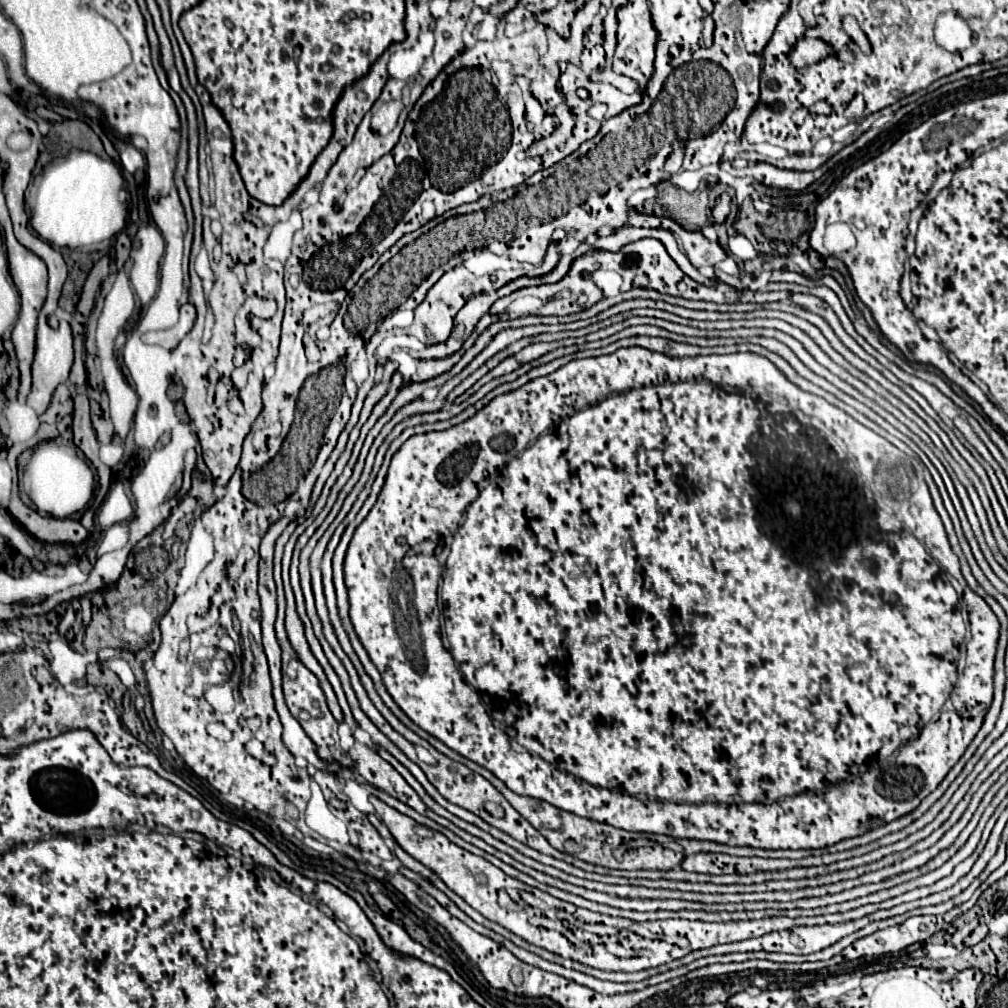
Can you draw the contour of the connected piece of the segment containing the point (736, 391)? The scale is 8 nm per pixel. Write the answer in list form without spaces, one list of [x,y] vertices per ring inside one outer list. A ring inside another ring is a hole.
[[[620,348],[620,350],[616,350],[616,352],[614,352],[614,354],[610,354],[610,356],[600,356],[600,358],[586,358],[586,360],[572,360],[572,362],[568,362],[568,364],[566,364],[566,366],[562,366],[562,368],[560,368],[560,370],[556,370],[556,372],[552,372],[552,374],[548,374],[548,376],[544,376],[544,378],[536,378],[536,380],[532,380],[532,382],[528,382],[528,384],[524,384],[524,386],[522,386],[522,388],[518,388],[518,390],[514,390],[514,392],[508,392],[508,394],[502,394],[502,396],[496,396],[496,398],[494,398],[494,400],[492,400],[492,402],[490,402],[490,404],[488,404],[488,406],[484,406],[484,408],[482,408],[482,410],[480,410],[480,412],[478,412],[478,414],[476,414],[476,416],[472,416],[472,418],[468,418],[468,420],[466,420],[466,422],[462,422],[462,424],[458,424],[458,426],[452,426],[452,428],[448,428],[448,430],[442,430],[442,432],[430,432],[430,434],[420,434],[420,436],[412,436],[412,438],[410,438],[410,440],[408,440],[408,442],[406,442],[406,444],[404,444],[404,446],[402,446],[402,448],[400,448],[400,450],[398,450],[398,452],[396,452],[396,454],[394,454],[394,458],[392,458],[392,462],[390,462],[390,468],[388,468],[388,476],[386,476],[386,482],[384,482],[384,488],[382,488],[382,492],[380,492],[380,496],[378,496],[378,500],[376,500],[376,504],[374,504],[374,508],[372,508],[372,510],[370,510],[370,514],[368,514],[368,516],[366,516],[366,520],[364,520],[364,522],[362,522],[362,524],[360,524],[360,526],[358,526],[358,528],[356,528],[356,532],[354,532],[354,536],[352,536],[352,542],[350,542],[350,546],[348,546],[348,552],[346,552],[346,562],[344,562],[344,580],[345,580],[345,584],[346,584],[346,586],[348,586],[348,596],[350,596],[350,620],[352,620],[352,624],[354,624],[354,630],[356,630],[356,634],[358,634],[358,638],[360,638],[360,642],[362,642],[362,646],[364,646],[364,648],[366,648],[366,652],[368,652],[368,656],[370,656],[370,660],[372,660],[372,662],[374,662],[374,664],[376,664],[376,668],[378,668],[378,672],[380,672],[380,674],[382,674],[382,680],[384,680],[384,686],[386,686],[386,690],[388,690],[388,694],[390,694],[390,696],[392,696],[392,698],[394,698],[394,702],[396,702],[396,704],[398,704],[398,706],[400,706],[400,708],[402,708],[402,712],[404,712],[404,714],[406,714],[406,716],[408,716],[408,718],[410,718],[410,720],[412,720],[412,722],[414,722],[414,724],[418,724],[418,726],[420,726],[420,728],[422,728],[422,730],[426,730],[426,732],[428,732],[428,734],[432,734],[432,736],[436,736],[436,738],[438,738],[438,740],[440,740],[440,742],[444,742],[444,744],[446,744],[446,746],[448,746],[448,748],[452,748],[452,750],[456,750],[456,752],[458,752],[458,754],[462,754],[462,756],[464,756],[464,758],[468,758],[468,760],[472,760],[472,762],[476,762],[476,764],[480,764],[480,766],[484,766],[484,768],[486,768],[486,770],[490,770],[490,772],[492,772],[492,774],[494,774],[494,776],[496,776],[496,778],[500,778],[500,780],[502,780],[502,782],[504,782],[504,784],[506,784],[506,786],[508,786],[508,788],[510,788],[510,790],[512,790],[512,792],[516,792],[516,794],[522,794],[522,796],[530,796],[530,798],[538,798],[538,800],[544,800],[544,802],[548,802],[548,804],[552,804],[552,806],[556,806],[556,808],[560,808],[560,810],[566,810],[566,812],[572,812],[572,814],[576,814],[576,816],[584,816],[584,818],[590,818],[590,820],[596,820],[596,822],[604,822],[604,824],[610,824],[610,826],[616,826],[616,828],[622,828],[622,830],[630,830],[630,832],[652,832],[652,834],[666,834],[666,836],[672,836],[672,838],[690,838],[690,840],[710,840],[710,842],[718,842],[718,844],[728,844],[728,846],[752,846],[752,848],[766,848],[766,850],[778,850],[778,848],[790,848],[790,850],[800,850],[800,848],[808,848],[808,850],[814,850],[814,848],[826,848],[826,846],[832,846],[832,844],[836,844],[836,842],[840,842],[840,840],[846,840],[846,838],[854,838],[854,836],[862,836],[862,834],[866,834],[866,832],[868,832],[868,830],[872,830],[872,828],[878,828],[878,826],[884,826],[884,824],[888,824],[888,822],[892,822],[892,820],[896,820],[896,818],[900,818],[900,816],[904,816],[904,814],[910,814],[910,812],[912,812],[912,810],[916,810],[916,808],[918,808],[918,804],[920,804],[920,802],[922,802],[922,800],[924,800],[924,798],[926,798],[926,796],[928,796],[928,794],[930,794],[930,792],[934,792],[934,788],[936,788],[936,786],[938,786],[938,784],[940,784],[940,782],[942,782],[942,780],[944,780],[944,776],[946,776],[946,774],[948,774],[948,772],[950,772],[950,768],[952,768],[952,766],[954,766],[954,764],[956,764],[956,762],[958,762],[958,760],[960,760],[960,756],[962,756],[962,754],[964,754],[964,750],[966,750],[966,748],[968,748],[968,744],[970,744],[970,742],[972,742],[972,738],[974,738],[974,736],[976,736],[976,732],[978,732],[978,730],[980,730],[980,726],[982,726],[982,722],[984,722],[984,716],[986,716],[986,710],[988,710],[988,708],[990,708],[990,702],[992,702],[992,694],[994,694],[994,682],[992,682],[992,678],[994,678],[994,654],[996,654],[996,642],[998,642],[998,630],[1000,630],[1000,624],[998,624],[998,620],[996,620],[996,614],[994,614],[994,612],[992,612],[992,610],[991,610],[991,608],[990,608],[990,606],[988,606],[988,604],[987,604],[987,603],[986,603],[986,602],[984,602],[984,600],[983,600],[983,599],[982,599],[982,598],[981,598],[981,597],[980,597],[980,596],[978,596],[978,594],[974,594],[974,592],[972,592],[972,590],[970,590],[970,586],[968,586],[968,584],[966,584],[966,598],[962,598],[962,600],[964,600],[964,602],[966,602],[966,610],[968,610],[968,628],[970,628],[970,640],[968,640],[968,644],[966,644],[966,666],[964,666],[964,672],[962,672],[962,674],[958,674],[958,678],[956,678],[956,670],[958,670],[958,660],[960,660],[960,648],[962,648],[962,642],[964,642],[964,636],[966,636],[966,624],[964,624],[964,618],[962,618],[962,612],[961,612],[961,610],[960,610],[960,608],[958,608],[958,606],[959,606],[959,605],[958,605],[958,603],[959,603],[959,602],[960,602],[960,595],[959,595],[959,594],[956,594],[956,590],[954,590],[954,588],[952,588],[952,584],[950,584],[950,582],[948,582],[948,580],[946,580],[946,578],[944,578],[944,580],[942,580],[942,578],[940,578],[940,576],[942,576],[942,570],[944,570],[944,572],[946,572],[946,574],[950,574],[950,576],[954,576],[954,578],[956,578],[956,580],[958,580],[958,582],[960,582],[960,584],[966,584],[966,582],[962,582],[962,580],[964,580],[964,576],[962,576],[962,572],[960,572],[960,566],[958,566],[958,558],[956,558],[956,554],[954,554],[954,552],[952,552],[952,548],[950,548],[950,544],[948,544],[948,538],[946,538],[946,532],[944,532],[944,526],[942,526],[942,520],[940,520],[940,516],[938,516],[938,512],[936,512],[936,508],[934,508],[934,504],[932,504],[932,498],[930,498],[930,492],[928,492],[928,486],[926,486],[926,482],[924,482],[924,476],[920,476],[920,472],[918,472],[918,470],[916,470],[916,468],[914,468],[914,466],[912,466],[912,460],[910,460],[910,458],[906,458],[906,454],[904,454],[904,452],[900,452],[900,450],[898,450],[898,448],[896,448],[896,446],[892,446],[892,444],[890,444],[890,442],[888,442],[888,440],[886,440],[886,438],[882,438],[882,436],[878,436],[878,434],[876,434],[876,432],[872,432],[872,430],[870,430],[870,428],[866,428],[866,426],[862,426],[862,424],[860,424],[860,422],[856,422],[856,420],[854,420],[854,418],[852,418],[852,416],[848,416],[848,414],[844,414],[844,412],[842,412],[842,410],[838,410],[838,408],[836,408],[836,406],[832,406],[832,404],[828,404],[828,402],[824,402],[824,400],[820,400],[820,398],[818,398],[818,396],[812,396],[812,394],[808,394],[808,392],[802,392],[802,390],[800,390],[800,388],[798,388],[798,386],[794,386],[794,384],[792,384],[792,382],[790,382],[790,380],[786,380],[786,376],[784,376],[784,374],[782,374],[782,372],[780,372],[780,370],[778,370],[778,368],[776,368],[776,366],[774,366],[774,364],[772,364],[772,362],[770,362],[770,360],[766,360],[766,358],[764,358],[764,356],[758,356],[758,354],[752,354],[752,352],[744,352],[744,354],[728,354],[728,356],[696,356],[696,358],[672,358],[672,356],[666,356],[666,354],[658,354],[658,352],[650,352],[650,350],[646,350],[646,348]],[[880,442],[882,442],[882,464],[884,464],[884,466],[886,466],[886,468],[884,468],[884,470],[886,470],[886,474],[888,474],[888,472],[890,472],[890,476],[892,476],[892,470],[890,470],[890,464],[886,464],[886,460],[888,460],[888,458],[892,458],[892,456],[894,456],[894,458],[896,458],[896,460],[894,460],[894,476],[896,476],[896,478],[898,478],[898,480],[896,480],[896,482],[898,482],[898,504],[892,504],[892,500],[890,500],[890,496],[888,496],[888,500],[886,500],[886,498],[880,498],[880,496],[878,496],[878,494],[866,494],[866,484],[864,484],[864,482],[868,482],[868,488],[870,488],[870,480],[872,480],[872,484],[874,484],[874,486],[876,486],[876,492],[880,492],[880,486],[878,486],[878,482],[876,482],[876,476],[874,476],[874,466],[872,466],[872,464],[874,464],[874,460],[878,460],[878,464],[880,464]],[[858,460],[866,460],[866,464],[864,464],[864,468],[862,468],[862,470],[860,470],[860,468],[858,468],[858,466],[856,466],[856,462],[858,462]],[[904,480],[908,480],[908,490],[906,490],[906,492],[904,492],[904,490],[902,490],[902,482],[904,482]],[[446,536],[454,536],[454,542],[452,542],[452,548],[450,548],[450,556],[448,556],[448,560],[446,560],[446,570],[444,570],[444,572],[442,572],[442,564],[440,564],[440,560],[438,560],[438,554],[440,554],[440,550],[442,550],[442,540],[444,540],[444,538],[446,538]],[[438,578],[442,578],[442,582],[444,582],[444,586],[442,586],[442,604],[444,604],[444,610],[442,610],[442,616],[444,616],[444,620],[446,620],[446,626],[444,626],[444,628],[446,628],[446,636],[448,636],[448,642],[450,642],[450,652],[448,652],[448,650],[446,650],[446,649],[445,649],[445,648],[444,648],[444,646],[443,646],[443,643],[442,643],[442,640],[440,640],[440,622],[439,622],[439,618],[440,618],[440,615],[441,615],[441,610],[440,610],[440,607],[439,607],[439,604],[438,604],[438,599],[437,599],[437,590],[438,590]]]

